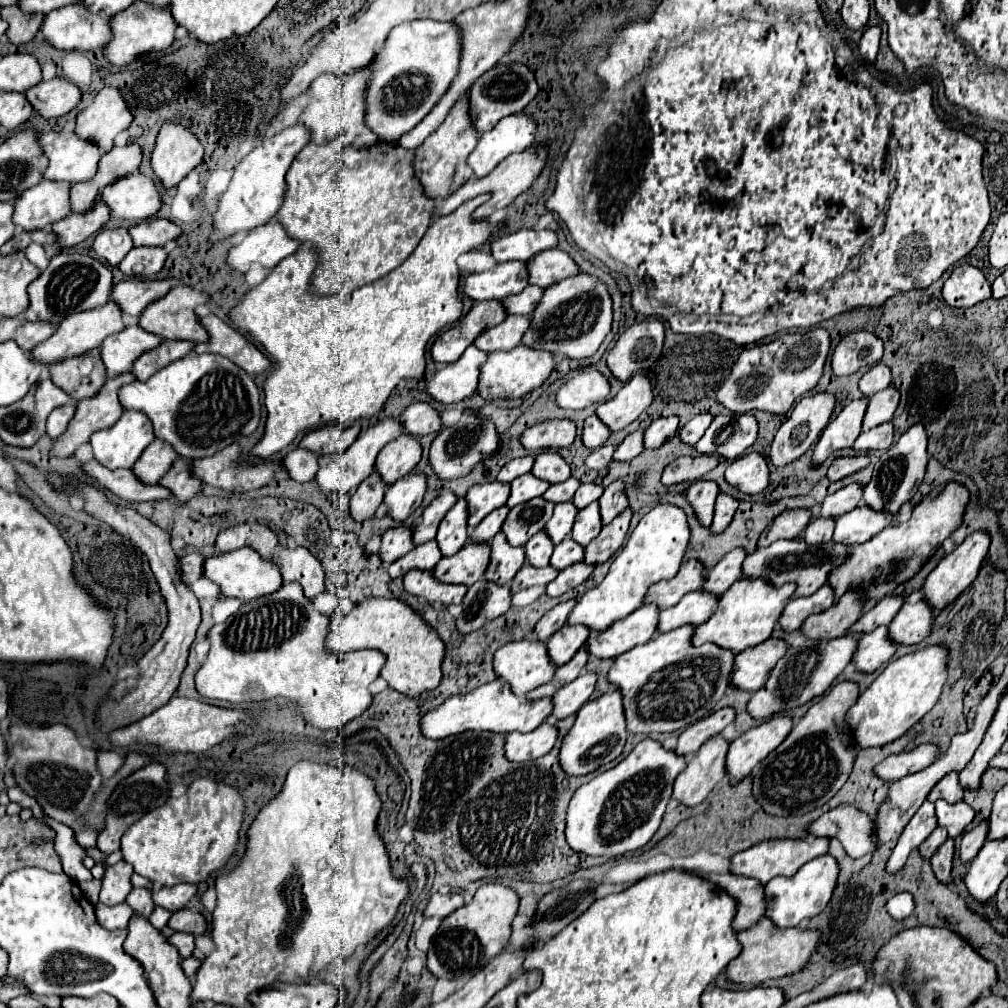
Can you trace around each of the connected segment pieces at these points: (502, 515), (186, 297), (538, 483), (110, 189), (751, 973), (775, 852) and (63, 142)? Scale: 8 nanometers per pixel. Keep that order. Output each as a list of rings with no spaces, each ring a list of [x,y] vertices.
[[[500,507],[498,511],[494,511],[494,515],[488,515],[488,517],[476,527],[472,539],[474,539],[474,541],[490,541],[490,539],[502,529],[502,523],[504,523],[504,519],[506,519],[508,513],[510,513],[508,507]]]
[[[176,285],[166,297],[154,301],[152,307],[148,307],[140,315],[140,323],[138,325],[142,329],[154,333],[154,335],[160,335],[162,339],[188,339],[188,341],[194,341],[194,343],[210,341],[208,331],[200,323],[200,317],[194,313],[194,309],[200,303],[206,303],[206,301],[210,301],[210,295],[206,295],[204,291],[196,291],[196,289],[188,287],[188,285]]]
[[[528,473],[528,475],[520,475],[518,479],[514,479],[512,483],[512,493],[510,493],[510,499],[508,499],[508,507],[516,507],[518,503],[526,503],[534,497],[540,497],[548,487],[550,483],[544,481],[544,479],[538,479],[536,475]]]
[[[136,173],[118,179],[102,191],[102,201],[110,207],[112,217],[126,221],[146,221],[162,207],[162,195],[154,179]]]
[[[766,917],[754,927],[738,931],[738,941],[742,943],[742,953],[726,967],[726,971],[730,981],[742,985],[760,985],[768,979],[780,979],[802,971],[808,965],[810,955],[814,955],[822,943],[818,929],[780,929]]]
[[[808,835],[806,839],[768,839],[768,841],[762,841],[746,851],[740,851],[732,857],[732,867],[730,871],[732,873],[738,873],[738,875],[744,875],[744,877],[752,877],[752,879],[758,879],[760,883],[768,883],[772,877],[778,877],[778,875],[794,875],[806,861],[812,861],[820,855],[826,855],[828,853],[828,847],[830,847],[830,839],[826,837],[814,837],[814,835]]]
[[[74,121],[66,123],[62,131],[46,133],[42,147],[50,159],[44,179],[50,181],[86,181],[96,175],[98,161],[104,155],[96,143],[76,135]]]

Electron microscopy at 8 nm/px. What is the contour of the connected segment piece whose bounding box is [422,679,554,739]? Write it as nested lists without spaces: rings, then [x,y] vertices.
[[[496,679],[486,683],[466,695],[454,695],[446,699],[440,707],[428,711],[422,719],[422,733],[430,739],[444,739],[448,735],[456,735],[462,731],[492,731],[492,733],[512,733],[512,731],[534,731],[544,719],[552,715],[552,697],[544,697],[538,701],[526,701],[512,693],[510,683]]]

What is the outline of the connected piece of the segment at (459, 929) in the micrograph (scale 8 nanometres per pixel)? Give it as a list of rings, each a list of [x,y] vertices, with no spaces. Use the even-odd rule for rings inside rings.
[[[482,885],[474,899],[448,915],[436,931],[428,949],[428,969],[434,977],[460,979],[476,975],[510,941],[512,921],[518,913],[518,895],[502,885]]]

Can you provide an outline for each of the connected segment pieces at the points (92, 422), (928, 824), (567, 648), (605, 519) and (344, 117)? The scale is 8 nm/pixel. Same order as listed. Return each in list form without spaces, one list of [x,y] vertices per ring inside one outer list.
[[[128,371],[128,373],[122,373],[122,375],[116,375],[116,377],[110,377],[110,379],[106,379],[104,387],[102,387],[94,397],[78,401],[76,415],[74,415],[70,427],[66,429],[66,433],[62,433],[62,435],[54,441],[52,453],[58,455],[58,457],[68,457],[68,455],[72,455],[80,445],[88,443],[92,433],[102,431],[102,429],[110,429],[110,427],[120,419],[120,415],[124,413],[124,407],[122,407],[122,403],[120,403],[120,399],[118,399],[118,391],[120,391],[122,385],[128,385],[128,383],[132,383],[132,381],[136,381],[136,377],[134,377],[134,373],[130,373],[130,371]]]
[[[924,801],[922,807],[920,807],[920,809],[914,813],[914,817],[910,819],[910,823],[904,827],[902,835],[898,837],[898,843],[896,843],[892,855],[890,855],[890,859],[888,859],[888,863],[886,863],[886,871],[888,871],[888,873],[898,873],[898,871],[906,865],[910,853],[912,853],[918,845],[922,845],[934,829],[936,829],[934,803]]]
[[[564,625],[548,641],[550,657],[558,665],[568,663],[576,655],[576,651],[588,641],[588,637],[590,637],[588,627],[584,627],[584,625]]]
[[[614,481],[610,483],[602,497],[598,499],[600,503],[600,515],[602,515],[602,523],[610,523],[620,511],[624,511],[628,507],[628,497],[624,493],[624,483],[622,481]]]
[[[374,65],[354,71],[350,75],[320,75],[312,83],[312,101],[298,119],[308,125],[312,131],[312,143],[328,143],[332,139],[340,139],[350,147],[370,147],[376,143],[376,133],[366,127],[366,91],[370,77],[374,73]]]

